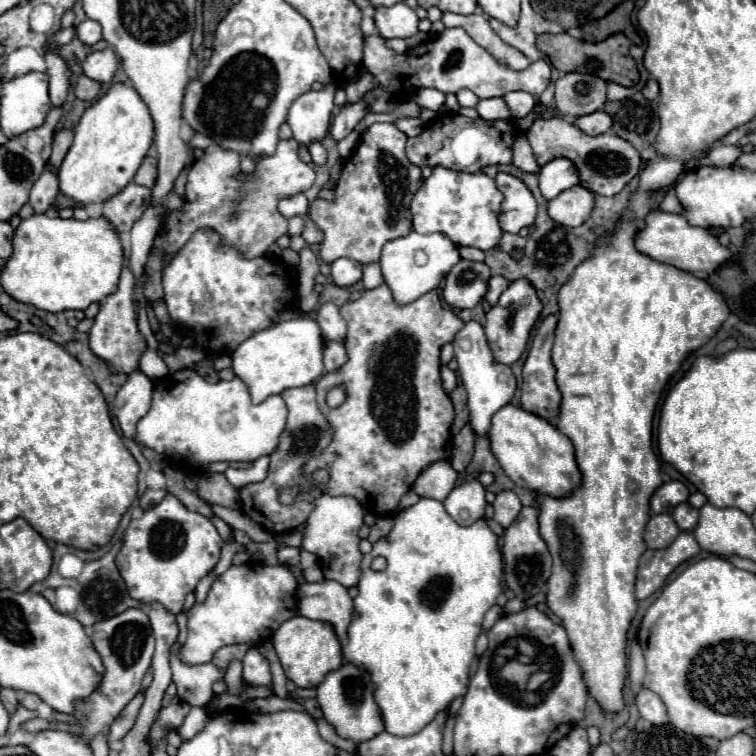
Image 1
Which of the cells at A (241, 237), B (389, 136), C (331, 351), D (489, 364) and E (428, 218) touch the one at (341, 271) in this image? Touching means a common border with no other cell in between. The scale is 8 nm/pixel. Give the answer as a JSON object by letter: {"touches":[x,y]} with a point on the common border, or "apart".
{"A":"apart","B":{"touches":[348,258]},"C":"apart","D":"apart","E":"apart"}

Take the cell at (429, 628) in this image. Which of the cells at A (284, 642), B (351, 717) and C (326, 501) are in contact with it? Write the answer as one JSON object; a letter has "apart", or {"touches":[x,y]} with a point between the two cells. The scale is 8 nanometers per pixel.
{"A":{"touches":[342,653]},"B":{"touches":[374,689]},"C":{"touches":[360,570]}}

